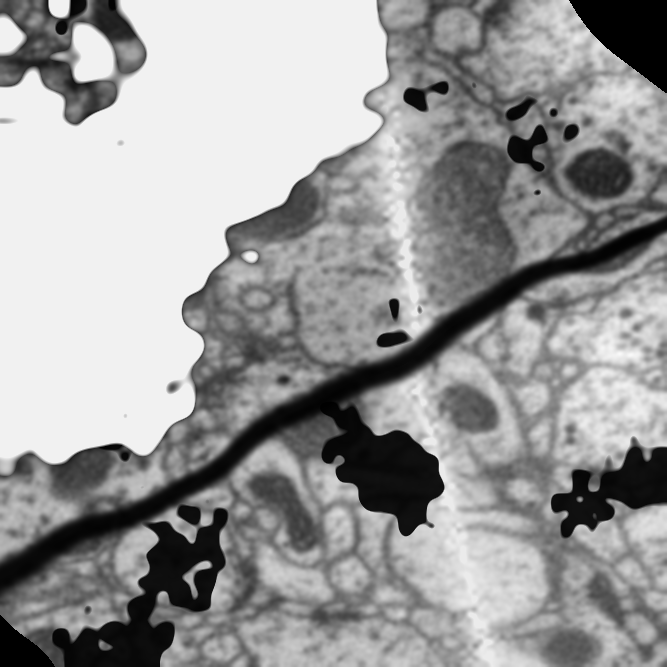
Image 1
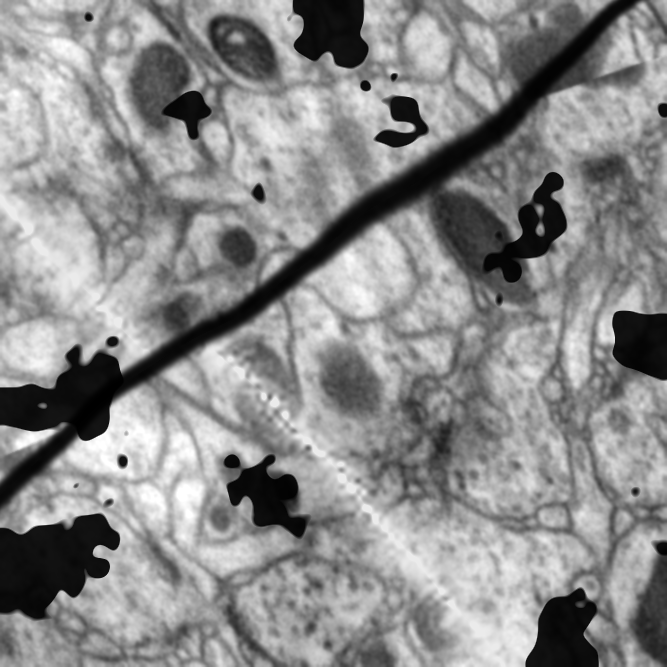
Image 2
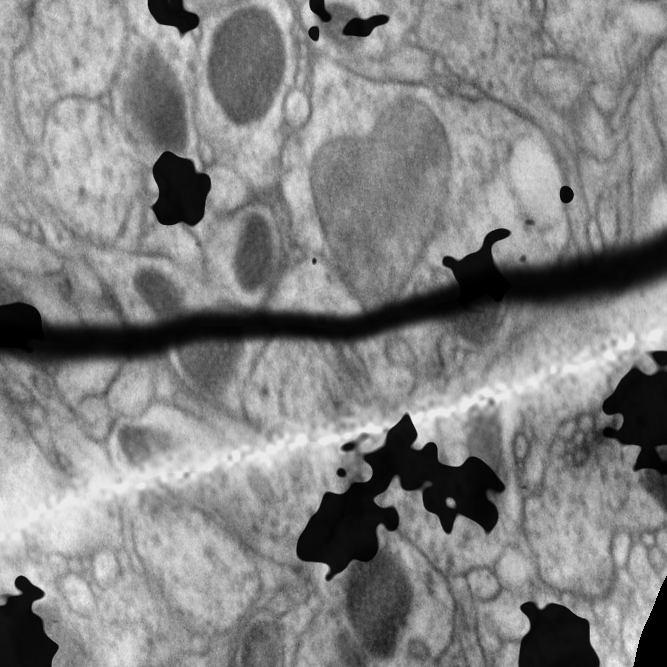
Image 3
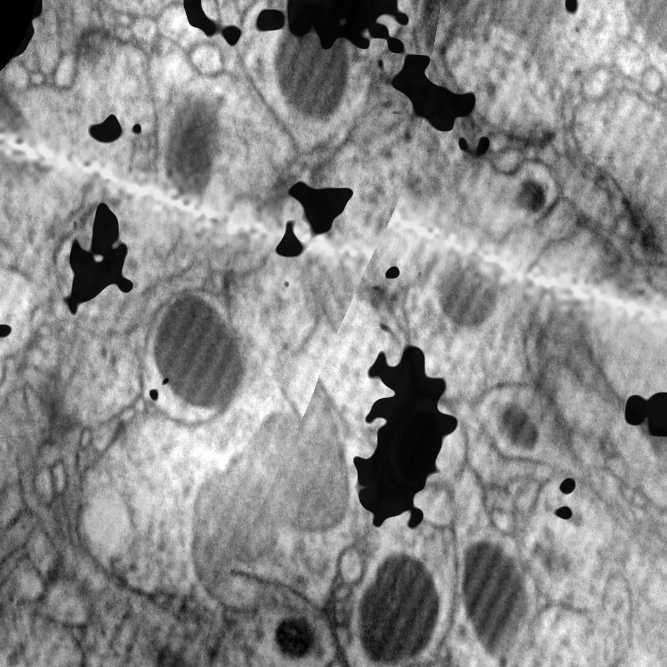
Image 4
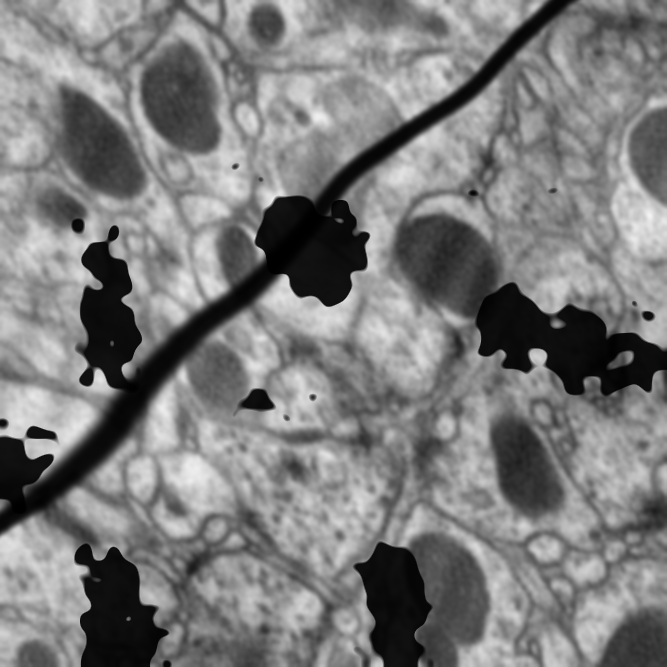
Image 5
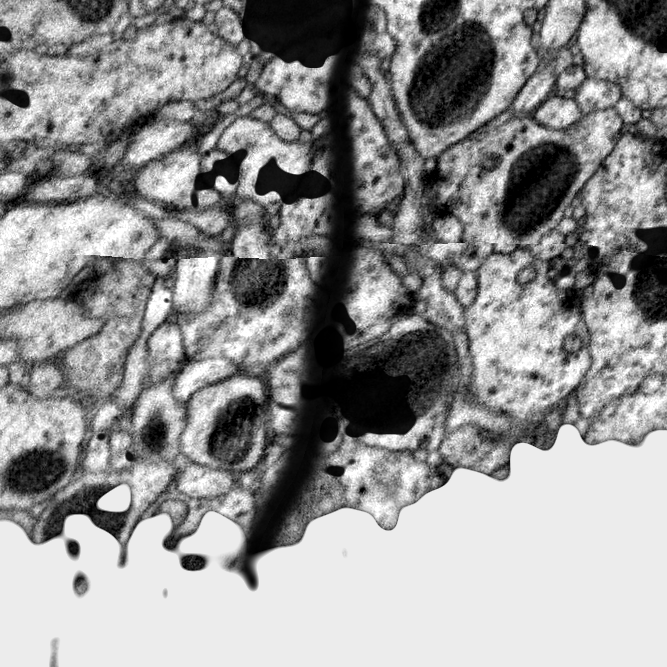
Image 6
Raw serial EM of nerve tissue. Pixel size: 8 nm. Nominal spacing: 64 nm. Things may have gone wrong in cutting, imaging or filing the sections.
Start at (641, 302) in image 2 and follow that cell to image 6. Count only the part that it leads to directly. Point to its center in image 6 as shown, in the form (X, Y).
(518, 327)

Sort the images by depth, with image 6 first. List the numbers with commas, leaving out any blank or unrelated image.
6, 5, 4, 3, 1, 2

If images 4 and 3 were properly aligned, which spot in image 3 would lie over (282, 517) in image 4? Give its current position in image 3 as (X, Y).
(373, 147)

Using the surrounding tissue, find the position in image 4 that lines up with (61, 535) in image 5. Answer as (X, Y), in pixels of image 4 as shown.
(653, 218)

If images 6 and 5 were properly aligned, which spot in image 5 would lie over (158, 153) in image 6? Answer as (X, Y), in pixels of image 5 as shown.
(87, 493)

